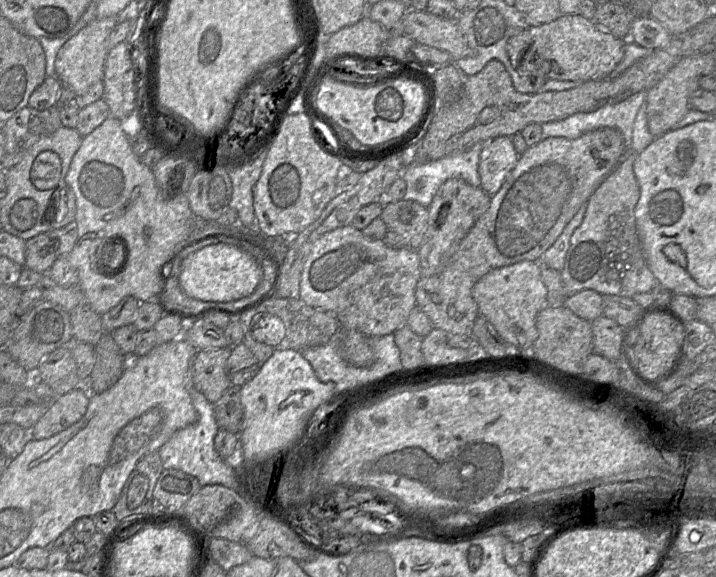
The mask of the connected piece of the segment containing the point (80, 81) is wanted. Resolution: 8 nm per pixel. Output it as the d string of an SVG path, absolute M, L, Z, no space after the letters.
M118 16L94 19L59 49L55 59L55 72L61 88L67 87L76 95L84 95L92 85L103 79L108 54L107 38L117 24Z

